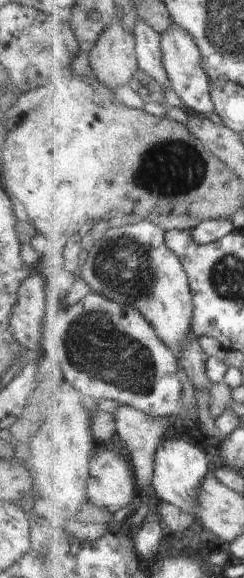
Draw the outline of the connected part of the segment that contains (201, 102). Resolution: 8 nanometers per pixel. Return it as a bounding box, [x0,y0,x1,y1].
[162,23,215,116]

